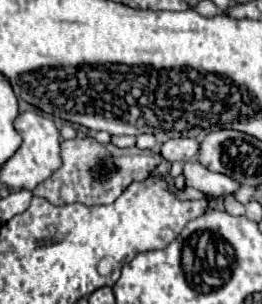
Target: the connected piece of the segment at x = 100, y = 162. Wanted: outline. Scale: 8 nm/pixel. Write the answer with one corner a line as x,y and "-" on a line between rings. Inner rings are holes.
94,137
82,139
68,139
60,143
62,147
62,165
58,171
52,173
50,179
42,181
32,193
50,201
52,205
64,203
84,203
84,205
110,205
116,197
132,183
146,179
162,161
162,155
156,151
142,151
138,147
132,149
118,149
112,143
102,145
-
104,177
104,181
102,181

